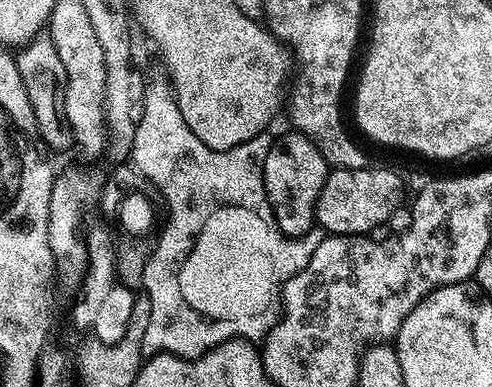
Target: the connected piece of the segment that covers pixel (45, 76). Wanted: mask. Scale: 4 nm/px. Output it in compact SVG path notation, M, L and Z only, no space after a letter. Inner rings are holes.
M48 35L31 38L17 50L16 60L20 79L24 83L24 91L28 91L28 99L32 103L32 111L36 115L38 130L46 148L51 151L71 148L74 145L74 136L70 130L68 115L64 111L64 91L66 90L64 62L56 52L52 39Z

